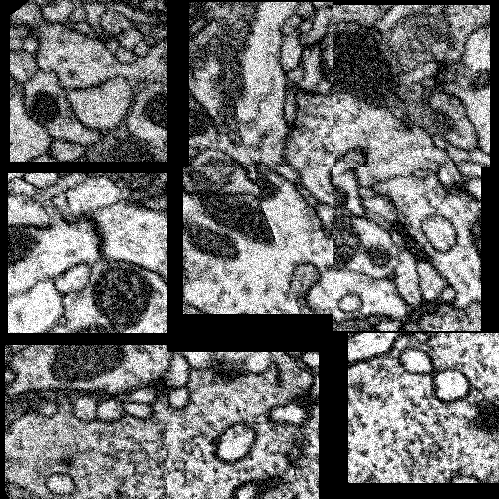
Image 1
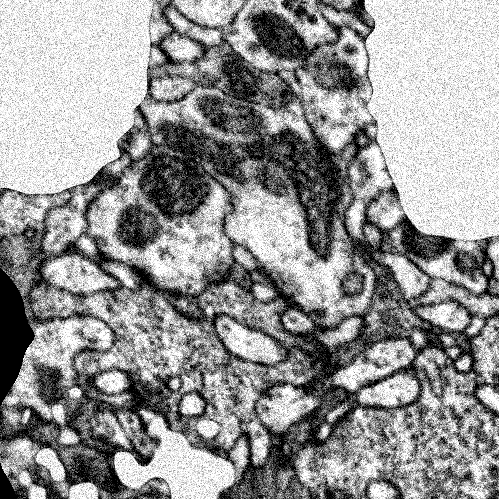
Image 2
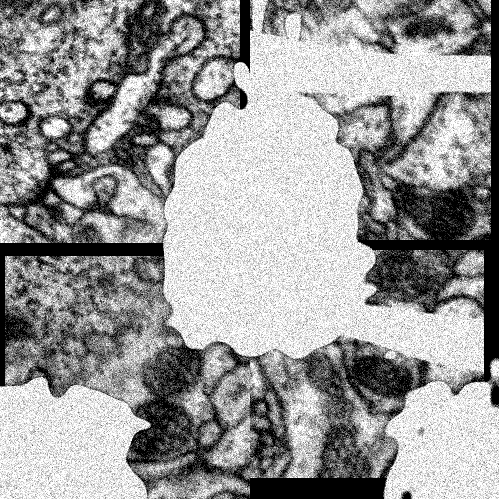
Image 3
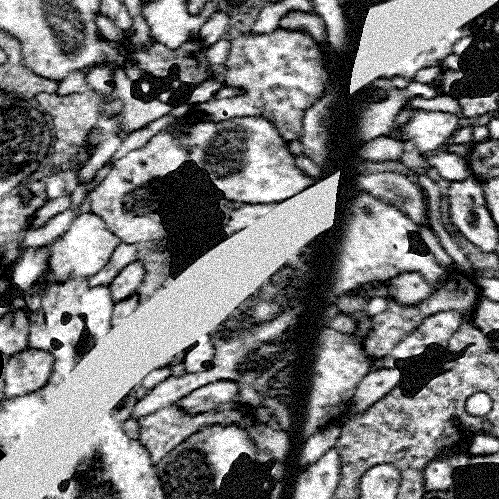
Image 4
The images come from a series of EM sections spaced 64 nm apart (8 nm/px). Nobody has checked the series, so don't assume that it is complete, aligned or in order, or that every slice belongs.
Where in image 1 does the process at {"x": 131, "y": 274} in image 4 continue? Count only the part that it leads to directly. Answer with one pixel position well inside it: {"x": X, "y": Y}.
{"x": 64, "y": 152}

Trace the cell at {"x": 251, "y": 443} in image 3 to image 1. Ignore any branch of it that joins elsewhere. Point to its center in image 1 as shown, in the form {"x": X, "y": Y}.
{"x": 311, "y": 63}

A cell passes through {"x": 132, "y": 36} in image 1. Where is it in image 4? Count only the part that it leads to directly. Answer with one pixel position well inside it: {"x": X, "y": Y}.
{"x": 55, "y": 183}

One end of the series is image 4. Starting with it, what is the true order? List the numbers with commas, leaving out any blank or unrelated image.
4, 2, 3, 1

